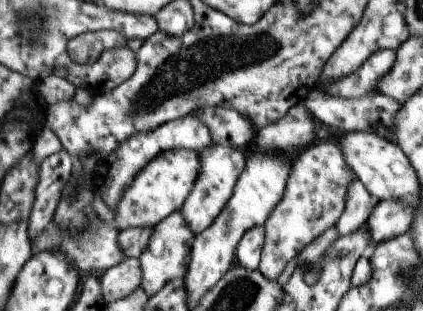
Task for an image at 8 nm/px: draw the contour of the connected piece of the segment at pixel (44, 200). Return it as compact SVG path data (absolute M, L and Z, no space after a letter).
M65 150L52 153L45 157L37 168L37 184L33 190L33 204L27 216L27 238L29 242L51 225L51 218L61 188L69 180L69 172L73 166L73 157Z

